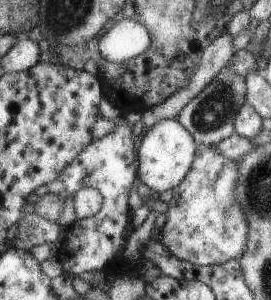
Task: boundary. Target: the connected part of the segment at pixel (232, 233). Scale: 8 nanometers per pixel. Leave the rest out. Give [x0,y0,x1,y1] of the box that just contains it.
[161,144,247,266]

